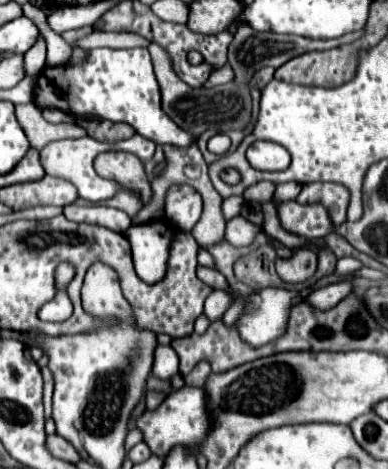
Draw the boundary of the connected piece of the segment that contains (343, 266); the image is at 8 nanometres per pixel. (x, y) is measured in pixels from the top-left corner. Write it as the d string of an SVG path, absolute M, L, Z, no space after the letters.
M343 257L343 259L337 261L337 275L349 277L353 271L357 271L357 269L361 269L361 267L363 267L363 265L361 265L357 259L353 259L353 257Z

